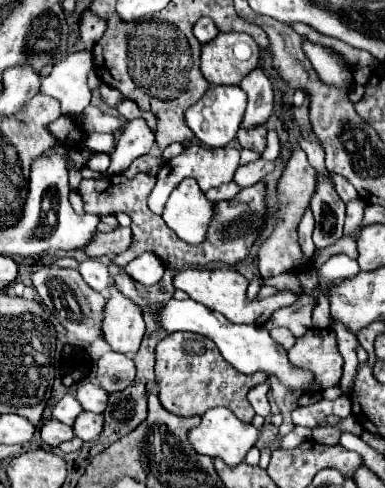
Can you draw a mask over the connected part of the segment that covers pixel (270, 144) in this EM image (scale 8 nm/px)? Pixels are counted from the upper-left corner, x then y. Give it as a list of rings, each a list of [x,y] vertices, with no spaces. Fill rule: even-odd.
[[[269,130],[269,132],[267,132],[267,148],[265,148],[265,152],[263,152],[263,158],[269,160],[269,162],[273,162],[273,160],[279,156],[279,150],[281,150],[279,138],[277,138],[277,134],[275,134],[273,130]]]

